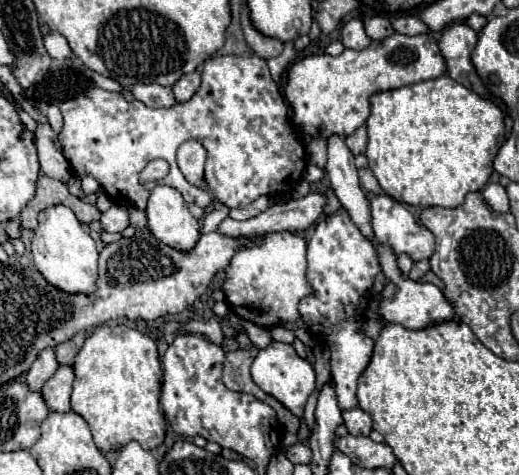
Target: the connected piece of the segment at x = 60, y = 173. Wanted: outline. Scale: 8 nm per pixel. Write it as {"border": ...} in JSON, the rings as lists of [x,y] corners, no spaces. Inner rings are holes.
{"border":[[[42,122],[36,126],[36,146],[38,146],[38,158],[40,168],[46,176],[60,180],[68,184],[70,180],[70,164],[66,162],[62,154],[62,146],[58,142],[58,134],[52,130],[48,122]]]}

